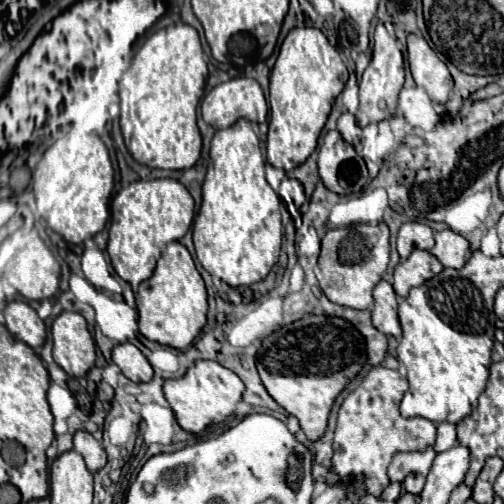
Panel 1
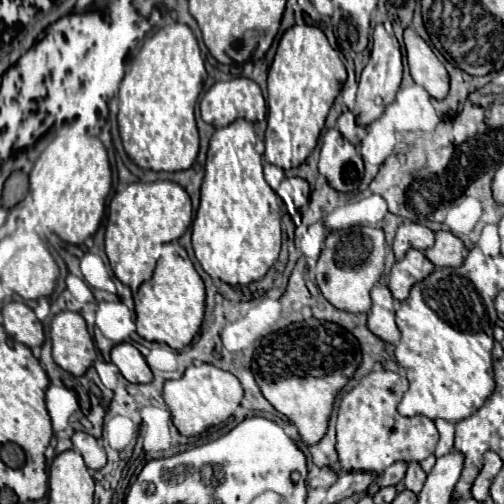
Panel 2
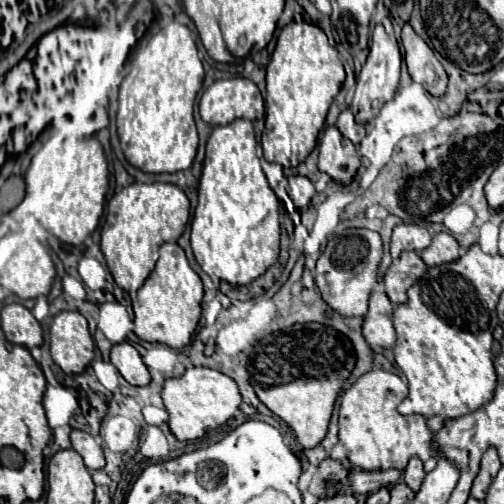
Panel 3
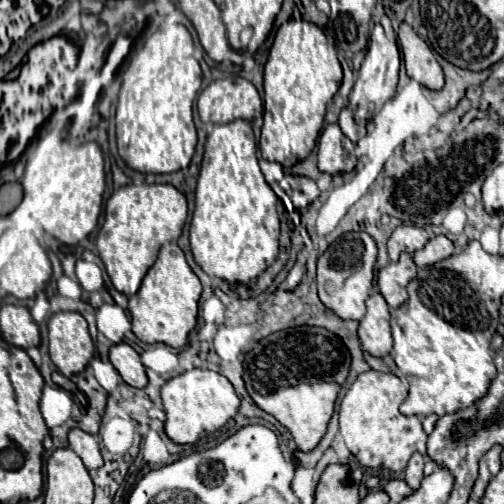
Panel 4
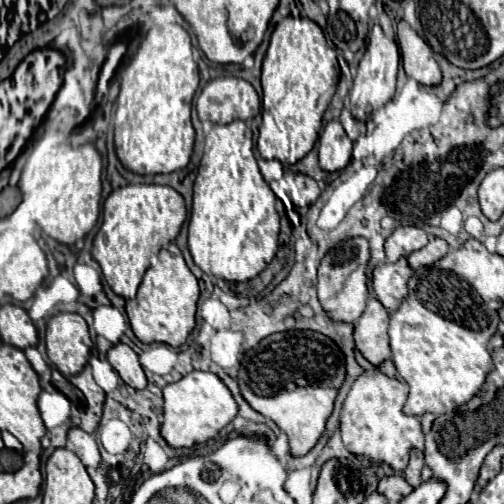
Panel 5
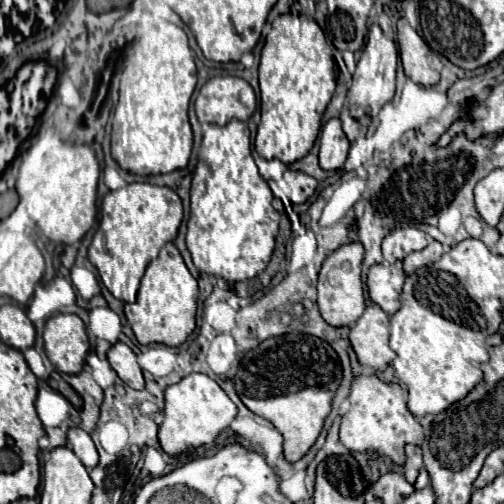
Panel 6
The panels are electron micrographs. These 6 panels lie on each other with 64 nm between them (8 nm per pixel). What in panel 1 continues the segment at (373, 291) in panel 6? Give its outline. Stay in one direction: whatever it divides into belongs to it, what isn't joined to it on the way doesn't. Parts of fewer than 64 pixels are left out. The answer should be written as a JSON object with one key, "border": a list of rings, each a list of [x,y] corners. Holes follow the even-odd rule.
{"border":[[[414,250],[406,260],[402,260],[394,270],[394,290],[398,296],[408,296],[408,290],[424,284],[432,276],[442,272],[440,260],[426,250]]]}

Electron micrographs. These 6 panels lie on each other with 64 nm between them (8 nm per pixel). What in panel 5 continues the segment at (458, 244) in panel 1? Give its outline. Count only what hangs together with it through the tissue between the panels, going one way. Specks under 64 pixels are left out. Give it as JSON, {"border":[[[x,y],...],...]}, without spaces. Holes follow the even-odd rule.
{"border":[[[430,238],[430,242],[424,248],[416,250],[416,252],[412,252],[408,256],[408,262],[410,262],[410,266],[414,270],[416,268],[422,268],[422,266],[432,266],[442,256],[446,256],[448,250],[450,250],[450,246],[448,246],[446,240],[442,240],[442,238]]]}

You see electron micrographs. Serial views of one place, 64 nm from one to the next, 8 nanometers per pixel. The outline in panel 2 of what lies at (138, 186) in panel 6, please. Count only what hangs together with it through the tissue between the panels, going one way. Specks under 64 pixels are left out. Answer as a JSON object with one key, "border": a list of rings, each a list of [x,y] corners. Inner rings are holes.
{"border":[[[170,180],[160,182],[134,182],[118,192],[108,206],[106,224],[106,254],[116,278],[130,286],[134,292],[144,280],[152,278],[156,266],[154,246],[178,240],[192,222],[192,202],[188,192]]]}

